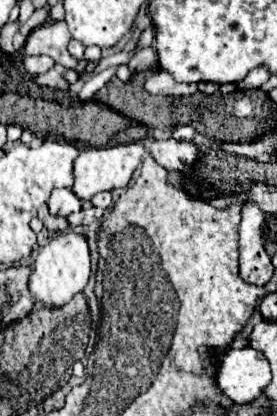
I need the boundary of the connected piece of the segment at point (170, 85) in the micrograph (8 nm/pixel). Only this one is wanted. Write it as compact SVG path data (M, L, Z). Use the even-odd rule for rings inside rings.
M164 69L156 71L144 81L144 89L152 95L192 95L198 91L196 83L178 83Z

